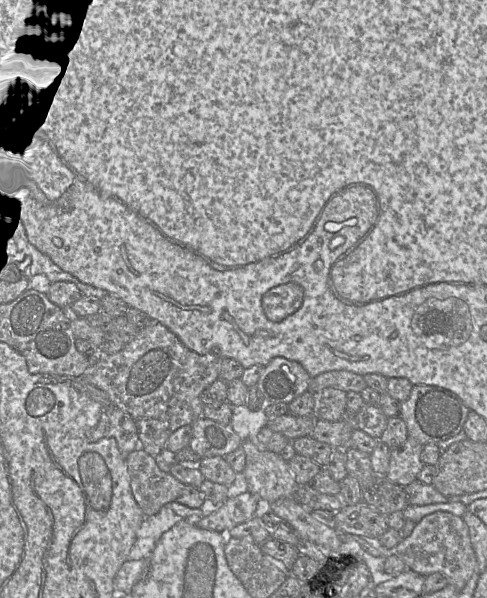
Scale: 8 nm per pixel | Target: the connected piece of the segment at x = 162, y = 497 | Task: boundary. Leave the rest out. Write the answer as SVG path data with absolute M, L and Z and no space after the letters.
M138 448L125 456L130 475L130 486L133 497L145 516L153 516L166 504L177 502L190 508L200 508L205 500L201 492L193 486L178 481L169 472L159 469L154 457Z

